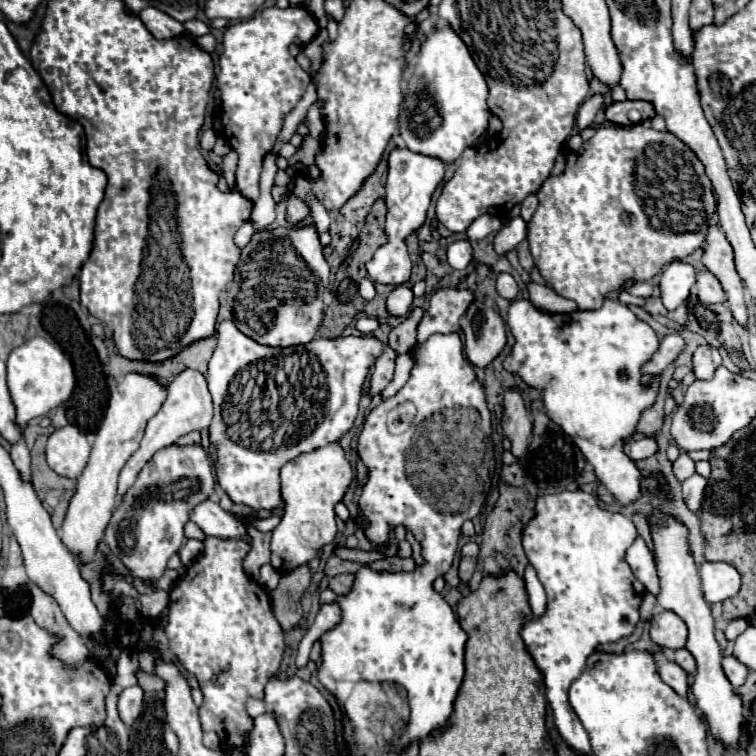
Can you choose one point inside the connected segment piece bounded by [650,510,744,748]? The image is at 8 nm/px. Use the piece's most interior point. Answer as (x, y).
(680, 590)

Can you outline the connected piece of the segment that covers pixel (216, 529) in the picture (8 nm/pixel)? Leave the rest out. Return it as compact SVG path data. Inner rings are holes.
M204 500L198 506L194 506L190 510L190 520L194 524L198 524L204 530L204 534L208 534L208 536L228 538L228 540L242 538L244 542L250 542L250 536L248 536L244 524L240 524L234 516L226 514L220 508L220 504L216 504L212 500Z

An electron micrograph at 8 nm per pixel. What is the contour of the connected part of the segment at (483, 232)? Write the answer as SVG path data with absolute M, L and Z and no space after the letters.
M480 216L478 220L472 222L472 226L468 228L468 240L482 240L486 238L488 234L492 234L494 230L498 232L502 228L502 222L496 218L496 216Z

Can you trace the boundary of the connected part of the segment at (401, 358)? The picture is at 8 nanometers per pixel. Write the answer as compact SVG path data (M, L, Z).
M408 350L408 352L404 352L404 354L398 354L398 358L396 358L394 380L382 390L382 398L390 398L390 396L394 396L394 394L406 384L412 366L414 366L414 352L412 352L412 350Z

